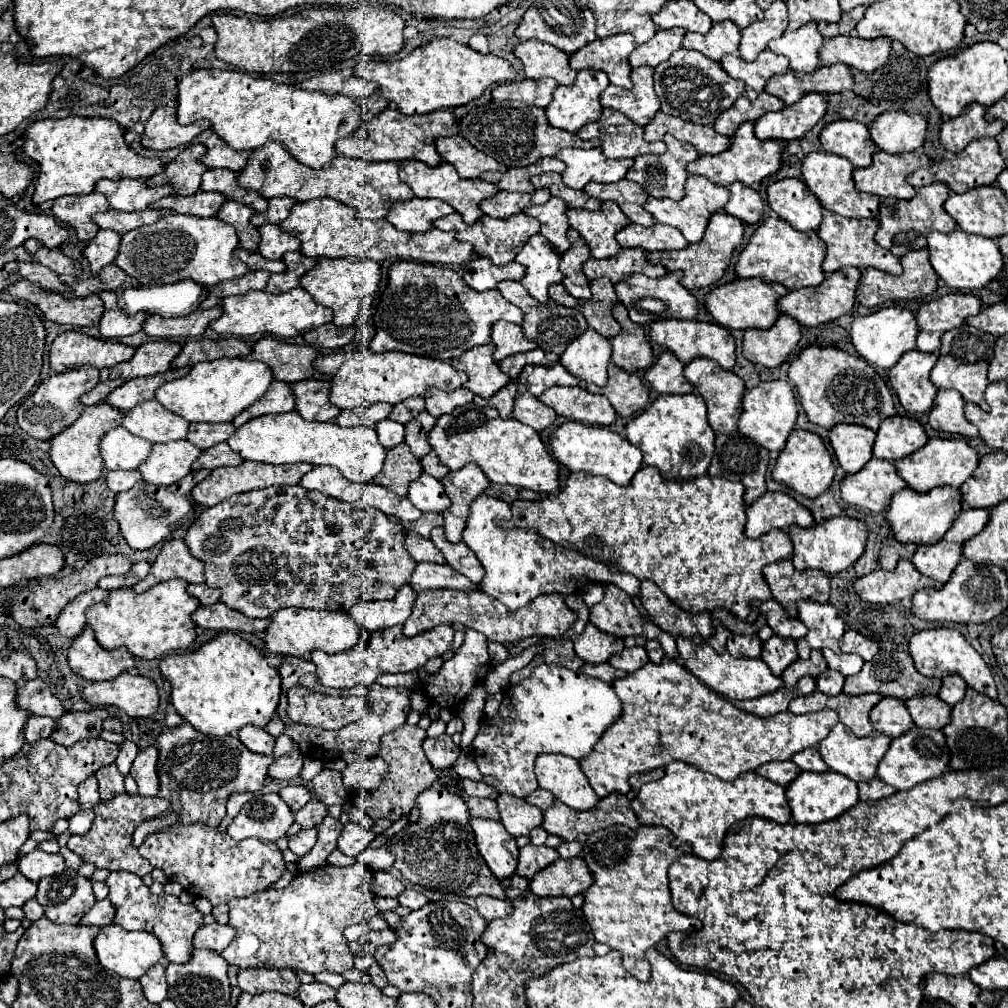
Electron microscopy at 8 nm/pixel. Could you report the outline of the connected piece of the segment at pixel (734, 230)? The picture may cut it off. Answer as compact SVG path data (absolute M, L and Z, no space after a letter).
M716 212L710 216L708 228L704 238L698 244L688 244L684 250L666 250L666 252L648 252L646 260L652 264L662 264L666 270L674 272L674 270L682 270L682 286L688 290L694 288L704 288L710 286L714 282L718 282L724 276L724 270L728 268L728 262L732 258L732 252L736 246L740 246L744 236L744 226L742 222L738 222L738 218L734 216L726 216L724 212Z

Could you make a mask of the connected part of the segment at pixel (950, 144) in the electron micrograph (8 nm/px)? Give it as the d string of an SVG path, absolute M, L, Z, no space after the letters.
M970 104L960 116L940 124L940 144L950 152L962 152L972 140L994 138L1002 132L1004 124L988 122L984 118L986 108L982 104Z

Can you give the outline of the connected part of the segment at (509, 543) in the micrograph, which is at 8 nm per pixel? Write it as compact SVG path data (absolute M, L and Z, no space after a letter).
M480 494L470 504L470 516L462 532L462 542L484 566L480 590L506 604L510 610L530 604L530 600L540 594L556 592L566 596L580 592L590 582L612 582L612 572L606 564L590 560L576 550L554 544L544 536L538 536L538 532L510 528L510 506L504 500L486 494Z

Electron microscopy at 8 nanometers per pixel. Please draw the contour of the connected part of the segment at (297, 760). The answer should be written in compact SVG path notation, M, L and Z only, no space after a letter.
M292 750L286 756L274 758L274 762L268 766L268 776L290 780L290 778L296 778L300 770L302 770L302 754L298 750Z

